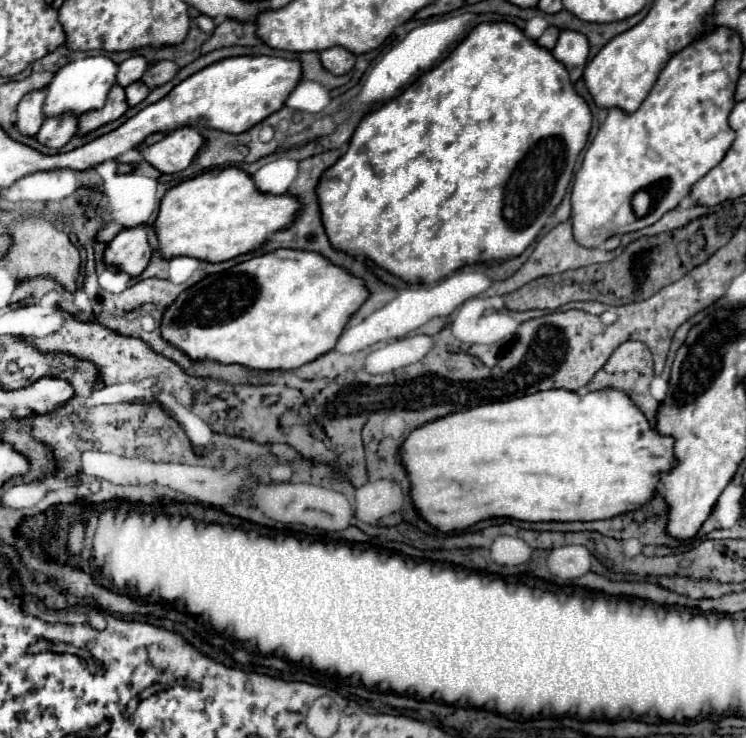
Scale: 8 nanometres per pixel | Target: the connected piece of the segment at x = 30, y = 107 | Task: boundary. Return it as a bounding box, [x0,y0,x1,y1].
[17,90,47,136]

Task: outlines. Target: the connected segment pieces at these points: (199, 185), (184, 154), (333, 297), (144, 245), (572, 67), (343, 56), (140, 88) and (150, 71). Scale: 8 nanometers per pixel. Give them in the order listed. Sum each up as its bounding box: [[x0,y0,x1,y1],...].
[[155,168,301,262],[139,128,203,174],[161,250,369,370],[105,226,153,276],[551,30,589,82],[321,46,355,74],[125,80,151,106],[141,60,179,88]]

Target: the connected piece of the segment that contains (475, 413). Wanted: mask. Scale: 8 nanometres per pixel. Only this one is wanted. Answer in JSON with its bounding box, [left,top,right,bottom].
[401,388,677,532]

